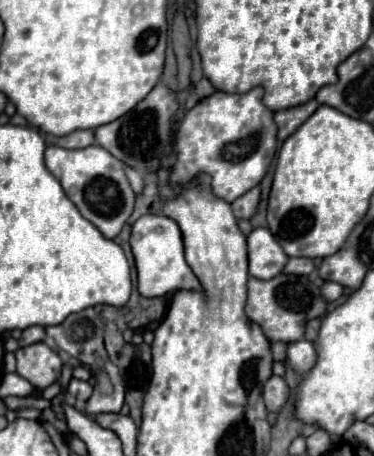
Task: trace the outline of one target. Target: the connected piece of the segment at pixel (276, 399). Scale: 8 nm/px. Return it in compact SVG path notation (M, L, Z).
M274 375L264 385L264 403L266 403L268 411L272 411L272 413L278 413L284 407L284 403L288 401L288 395L290 395L290 389L282 377Z

